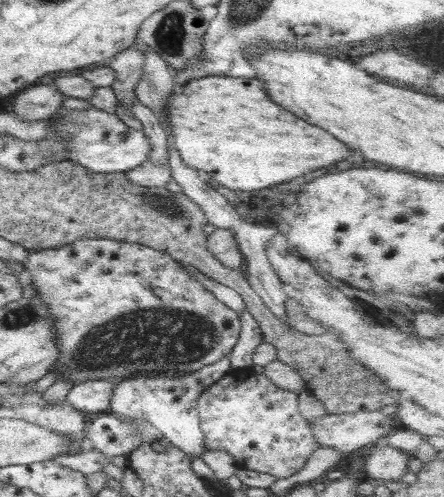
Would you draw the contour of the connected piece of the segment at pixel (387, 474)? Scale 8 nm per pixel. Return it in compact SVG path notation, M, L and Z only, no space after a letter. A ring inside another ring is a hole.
M374 442L370 456L362 468L366 475L376 480L398 481L408 471L409 454L405 451Z

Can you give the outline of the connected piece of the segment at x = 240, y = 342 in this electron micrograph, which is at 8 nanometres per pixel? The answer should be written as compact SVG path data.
M246 310L239 317L240 334L232 352L230 352L230 367L232 369L252 367L254 352L264 341L262 330L252 314Z

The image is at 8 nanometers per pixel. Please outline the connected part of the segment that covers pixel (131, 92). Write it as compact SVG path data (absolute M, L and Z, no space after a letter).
M128 48L116 54L108 66L115 71L116 80L111 84L117 98L117 106L130 108L135 98L135 88L140 80L144 56L136 48Z

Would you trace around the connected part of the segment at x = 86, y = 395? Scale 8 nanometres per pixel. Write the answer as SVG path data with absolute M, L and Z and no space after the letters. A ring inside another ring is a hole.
M115 379L82 381L70 389L67 399L81 413L107 413L111 408L114 385Z

